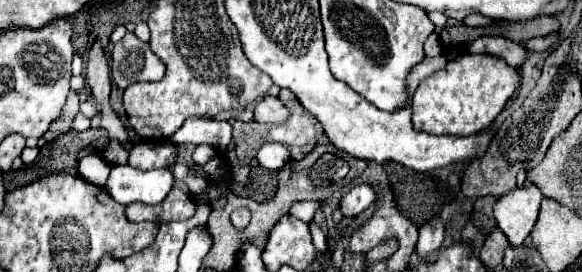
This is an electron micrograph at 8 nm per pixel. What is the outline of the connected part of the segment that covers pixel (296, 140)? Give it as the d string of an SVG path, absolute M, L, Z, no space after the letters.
M283 88L279 92L279 98L287 106L291 116L283 126L271 126L271 134L277 134L277 142L289 148L293 160L301 160L323 136L323 126L299 104L293 92Z

